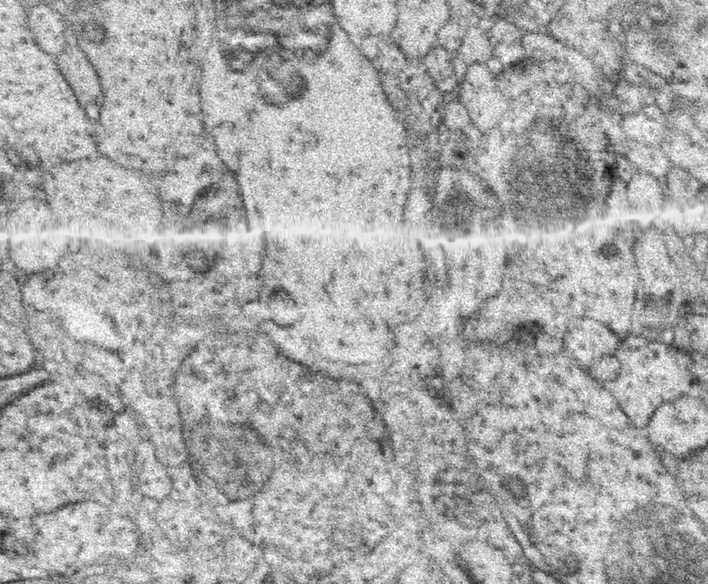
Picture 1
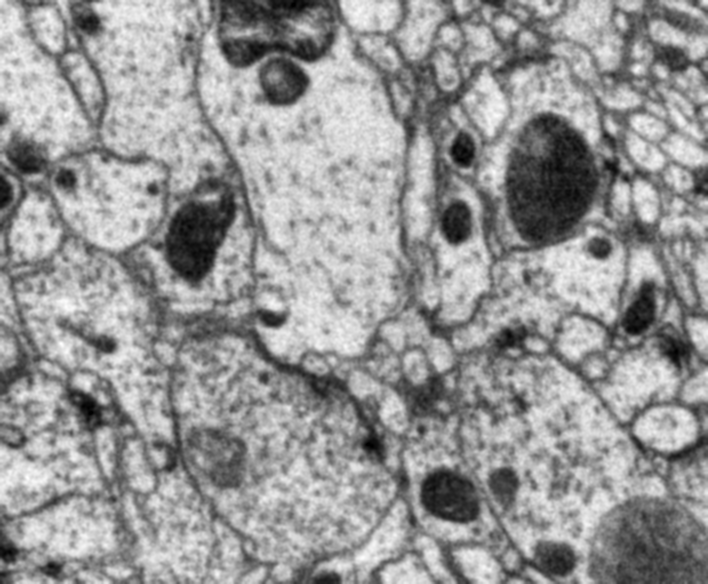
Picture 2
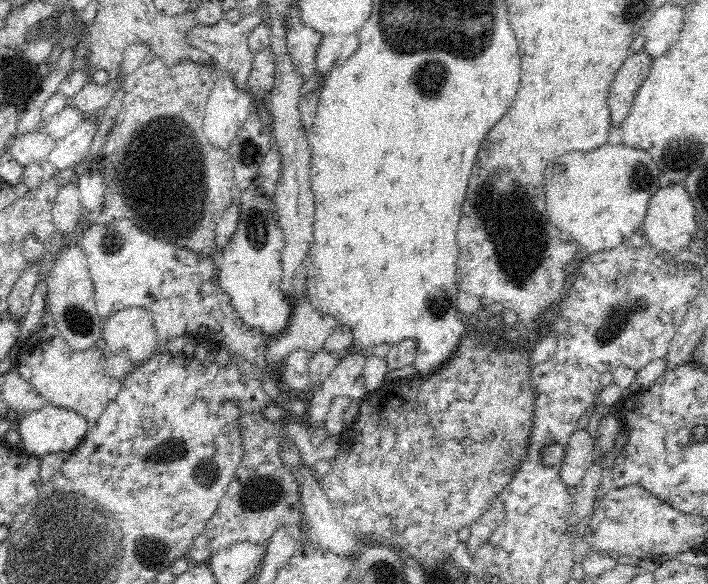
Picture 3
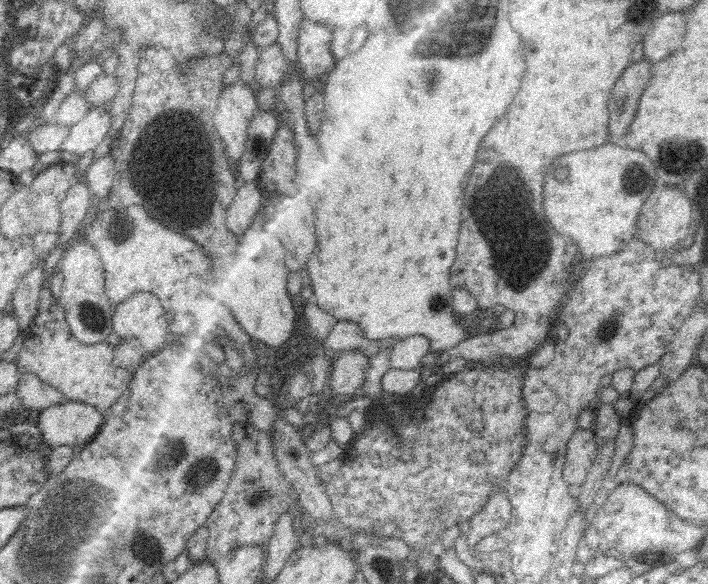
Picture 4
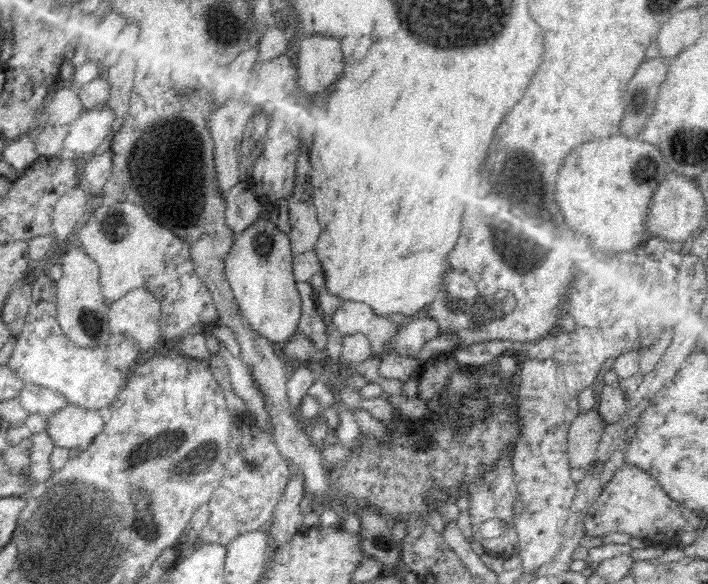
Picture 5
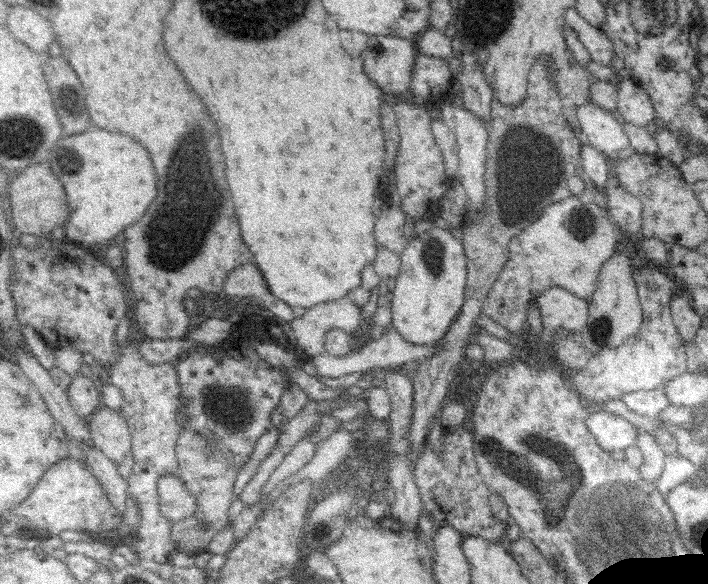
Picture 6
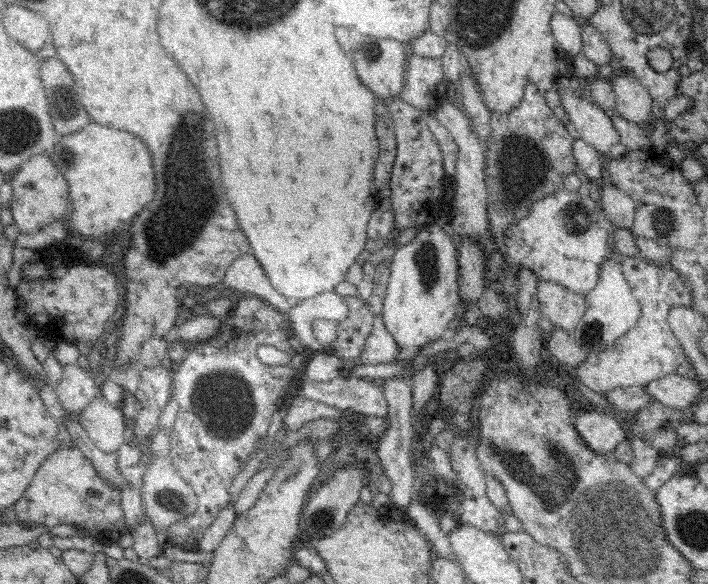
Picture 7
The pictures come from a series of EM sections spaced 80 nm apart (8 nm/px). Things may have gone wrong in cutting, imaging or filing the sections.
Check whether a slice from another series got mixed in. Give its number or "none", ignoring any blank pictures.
none

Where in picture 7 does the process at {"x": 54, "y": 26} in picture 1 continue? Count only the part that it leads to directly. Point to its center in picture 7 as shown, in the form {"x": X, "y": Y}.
{"x": 30, "y": 29}

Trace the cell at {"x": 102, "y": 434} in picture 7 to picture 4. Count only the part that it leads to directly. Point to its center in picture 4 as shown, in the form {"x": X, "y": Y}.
{"x": 581, "y": 447}

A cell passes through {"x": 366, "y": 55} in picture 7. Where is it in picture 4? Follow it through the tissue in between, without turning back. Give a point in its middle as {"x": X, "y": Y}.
{"x": 313, "y": 47}

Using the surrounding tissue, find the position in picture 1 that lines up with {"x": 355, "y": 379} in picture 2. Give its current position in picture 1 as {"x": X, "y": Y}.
{"x": 361, "y": 379}

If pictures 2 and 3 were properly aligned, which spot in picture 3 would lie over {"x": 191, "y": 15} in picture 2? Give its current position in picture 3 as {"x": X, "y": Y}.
{"x": 516, "y": 15}

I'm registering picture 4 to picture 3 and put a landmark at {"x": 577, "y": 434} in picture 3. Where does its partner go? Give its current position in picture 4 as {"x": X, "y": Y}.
{"x": 573, "y": 441}

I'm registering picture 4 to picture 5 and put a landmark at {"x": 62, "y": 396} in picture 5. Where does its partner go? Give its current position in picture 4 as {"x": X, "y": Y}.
{"x": 72, "y": 392}

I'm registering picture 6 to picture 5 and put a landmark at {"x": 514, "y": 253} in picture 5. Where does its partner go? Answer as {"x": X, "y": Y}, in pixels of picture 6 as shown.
{"x": 187, "y": 257}

